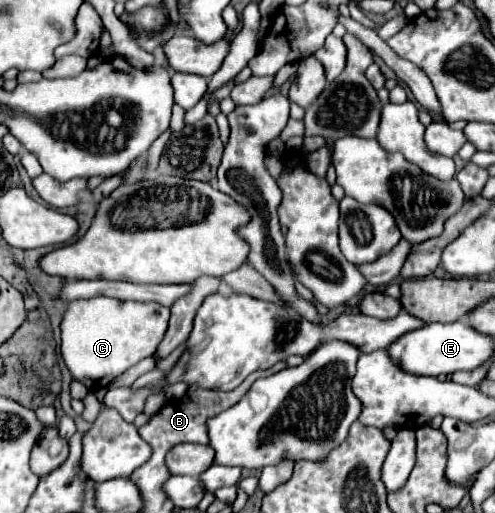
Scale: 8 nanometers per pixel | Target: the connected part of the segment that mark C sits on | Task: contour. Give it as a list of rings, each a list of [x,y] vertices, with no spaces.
[[[107,296],[69,302],[61,322],[61,354],[75,380],[83,382],[87,388],[107,386],[115,376],[157,350],[167,322],[169,308],[157,302],[121,302]]]

